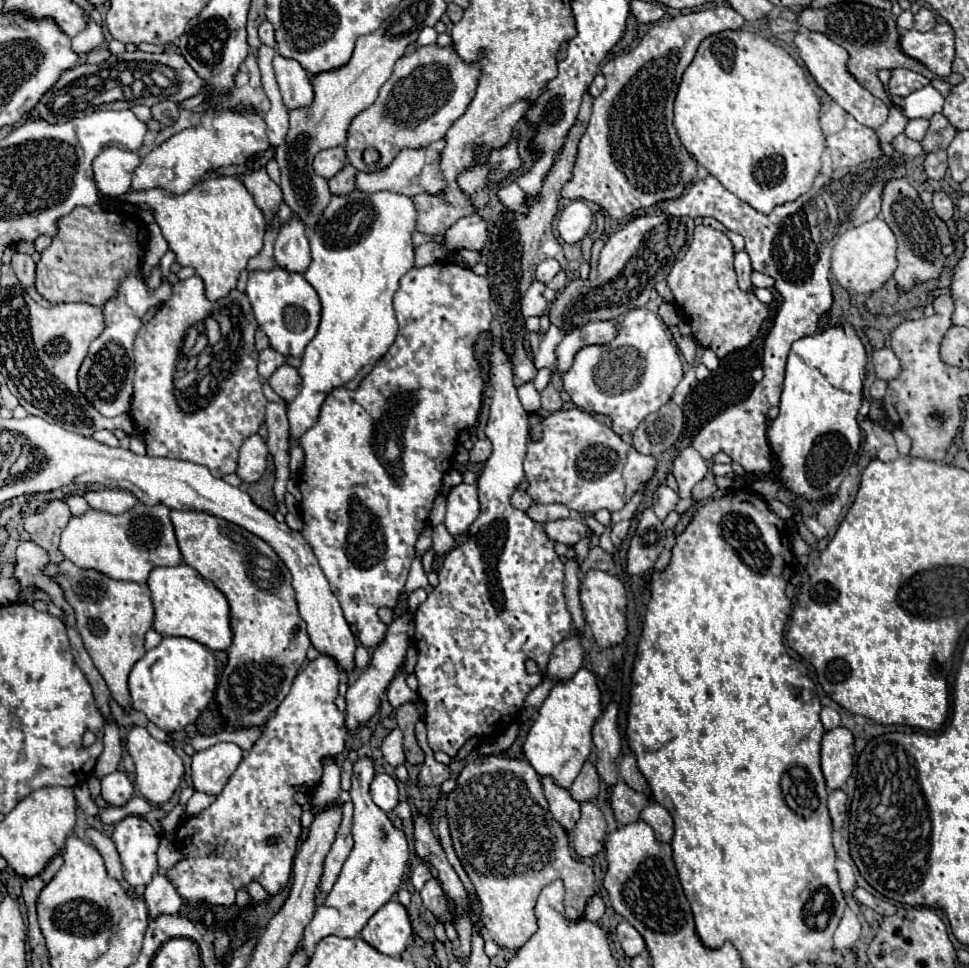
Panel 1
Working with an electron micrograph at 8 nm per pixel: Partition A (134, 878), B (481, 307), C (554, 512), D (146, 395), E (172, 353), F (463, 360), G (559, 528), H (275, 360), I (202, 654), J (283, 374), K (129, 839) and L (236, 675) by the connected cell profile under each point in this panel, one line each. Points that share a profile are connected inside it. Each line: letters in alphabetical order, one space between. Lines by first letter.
A K
B F
C
D E
G
H
I
J
L

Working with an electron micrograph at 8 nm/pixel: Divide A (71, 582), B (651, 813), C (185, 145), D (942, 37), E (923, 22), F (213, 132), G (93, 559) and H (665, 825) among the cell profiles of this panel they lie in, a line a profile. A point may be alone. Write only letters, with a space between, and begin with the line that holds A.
A
B H
C F
D
E
G

